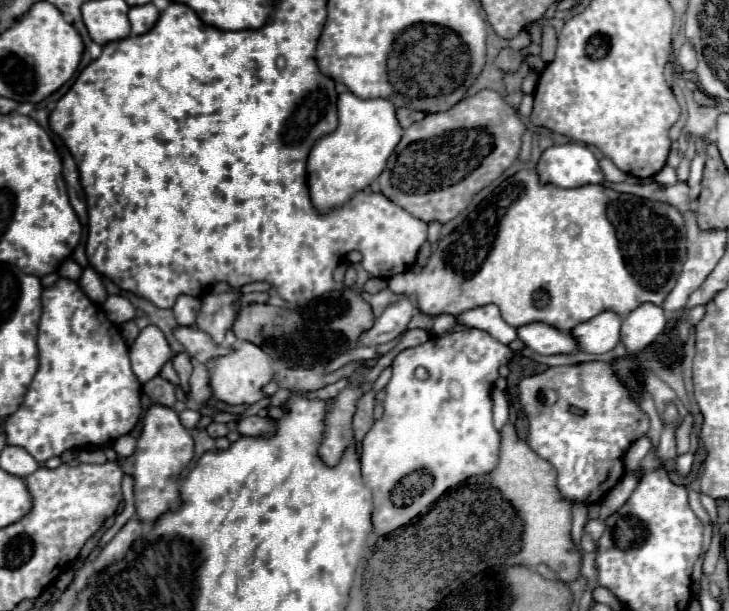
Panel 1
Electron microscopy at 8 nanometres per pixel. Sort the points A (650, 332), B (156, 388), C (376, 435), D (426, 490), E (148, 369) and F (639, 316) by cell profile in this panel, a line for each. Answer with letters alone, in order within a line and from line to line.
A F
B
C D
E

